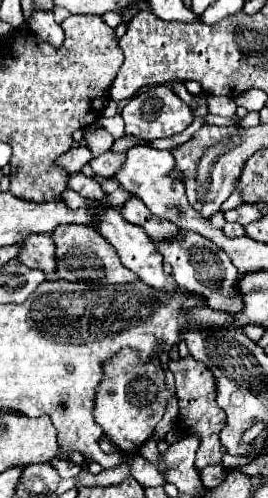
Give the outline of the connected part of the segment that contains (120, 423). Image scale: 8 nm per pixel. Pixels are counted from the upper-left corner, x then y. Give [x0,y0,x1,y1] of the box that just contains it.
[94,349,174,453]

